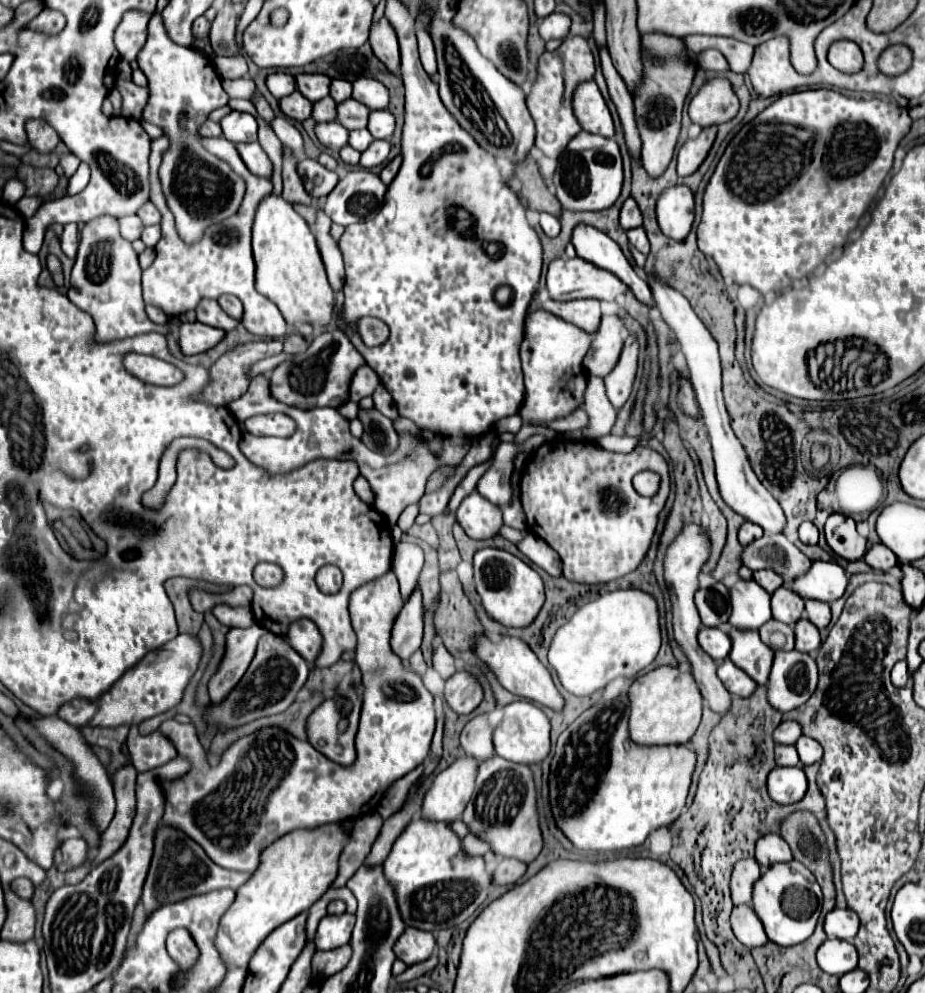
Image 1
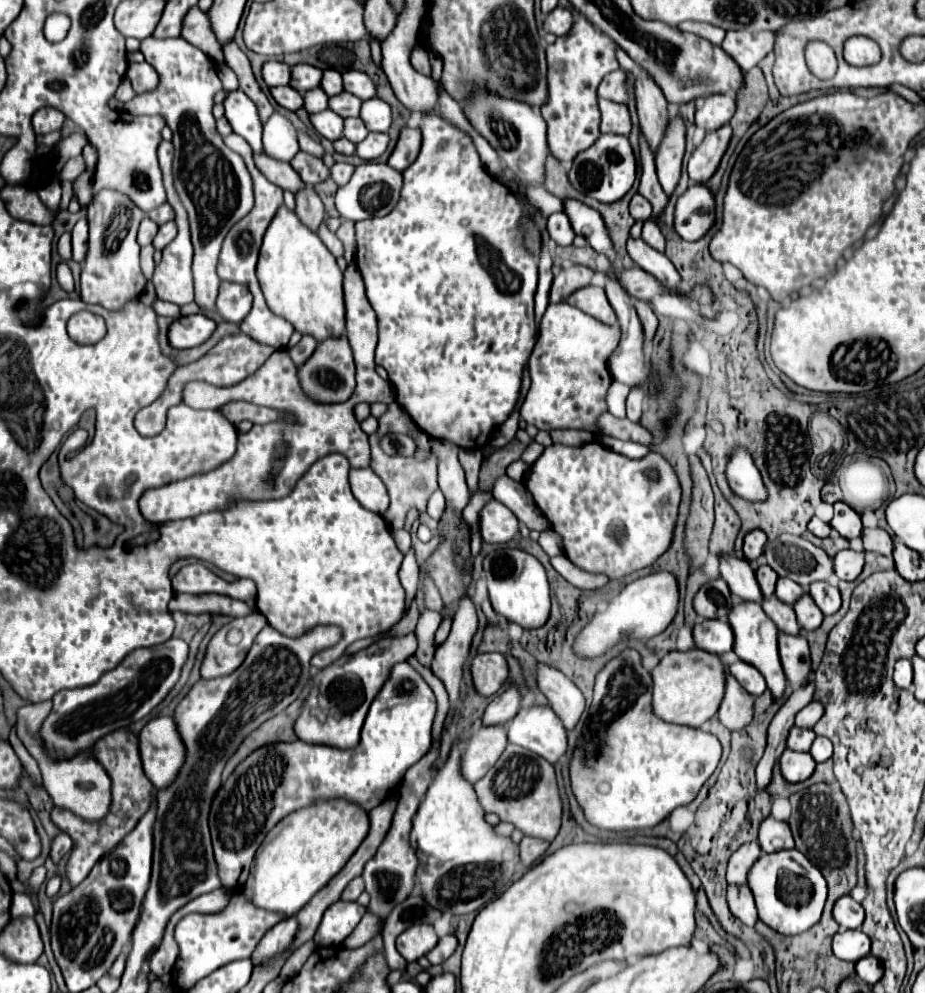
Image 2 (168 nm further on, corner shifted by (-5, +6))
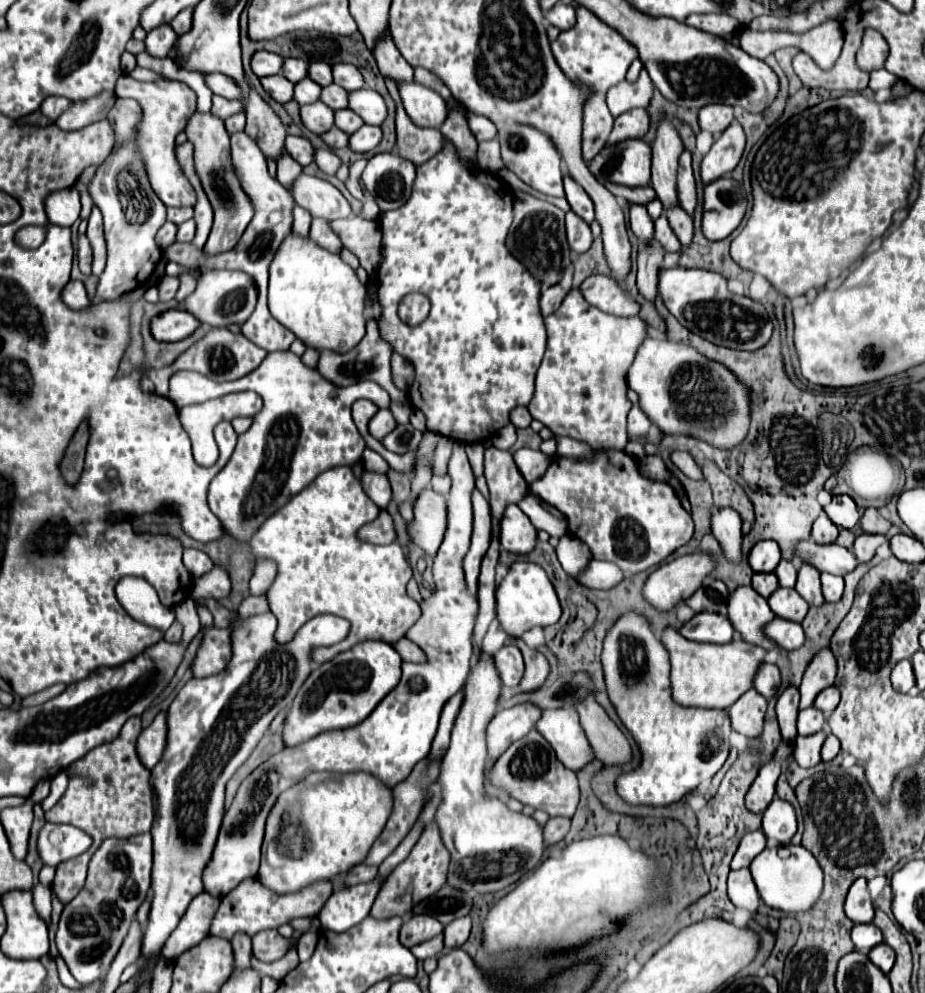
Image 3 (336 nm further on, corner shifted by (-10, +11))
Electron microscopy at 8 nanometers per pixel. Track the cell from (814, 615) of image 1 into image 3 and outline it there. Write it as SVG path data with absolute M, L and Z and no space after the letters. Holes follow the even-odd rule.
M821 574L821 586L823 586L823 598L825 602L837 602L843 594L843 578L835 574Z

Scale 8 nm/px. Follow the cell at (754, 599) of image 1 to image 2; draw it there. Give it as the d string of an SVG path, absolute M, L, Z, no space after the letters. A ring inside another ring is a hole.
M722 555L720 557L720 577L728 583L730 591L736 597L740 597L740 601L750 601L750 603L762 603L764 601L762 589L756 581L754 569L750 567L748 561Z

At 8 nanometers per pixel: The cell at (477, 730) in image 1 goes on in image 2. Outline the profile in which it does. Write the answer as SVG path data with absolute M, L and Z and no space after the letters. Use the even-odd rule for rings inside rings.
M510 687L502 693L498 693L486 707L482 715L482 725L492 727L492 725L506 725L520 709L520 693L516 687Z

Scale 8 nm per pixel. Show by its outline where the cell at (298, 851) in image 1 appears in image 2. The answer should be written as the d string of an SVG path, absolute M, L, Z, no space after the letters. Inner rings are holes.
M340 799L316 803L314 807L288 815L266 835L258 848L242 895L258 909L286 917L296 915L346 865L358 849L358 843L366 837L368 827L368 813Z

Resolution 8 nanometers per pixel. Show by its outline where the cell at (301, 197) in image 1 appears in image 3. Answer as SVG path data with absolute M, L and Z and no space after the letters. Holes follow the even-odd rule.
M313 218L313 224L311 224L311 232L309 232L309 238L319 244L321 248L325 250L331 250L333 254L339 254L343 244L339 242L339 238L333 234L333 230L329 228L329 222L327 220L321 220L321 218Z

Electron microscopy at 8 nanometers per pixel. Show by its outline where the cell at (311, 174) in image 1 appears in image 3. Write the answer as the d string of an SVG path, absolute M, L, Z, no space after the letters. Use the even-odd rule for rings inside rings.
M287 136L285 138L285 150L291 154L293 160L297 160L301 166L307 166L313 162L313 146L307 138L301 136Z

